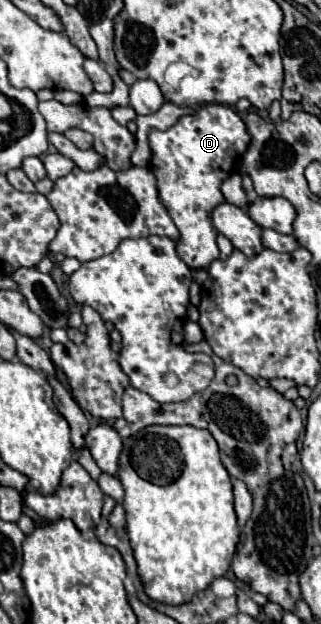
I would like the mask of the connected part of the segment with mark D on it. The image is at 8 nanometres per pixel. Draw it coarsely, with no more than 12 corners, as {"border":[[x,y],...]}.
{"border":[[207,104],[147,140],[191,270],[219,258],[211,212],[251,138]]}

